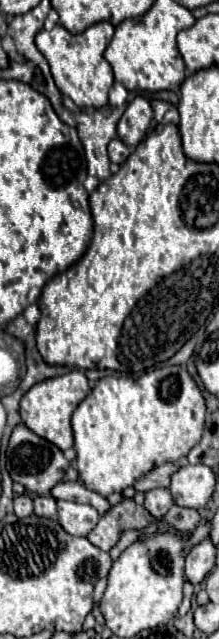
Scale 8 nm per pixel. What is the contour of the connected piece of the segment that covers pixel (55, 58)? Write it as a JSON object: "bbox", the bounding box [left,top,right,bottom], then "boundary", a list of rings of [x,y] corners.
{"bbox":[35,22,113,110],"boundary":[[[97,22],[81,34],[69,34],[63,26],[53,30],[41,30],[35,38],[39,52],[47,58],[51,66],[53,80],[63,96],[69,96],[83,110],[99,110],[107,104],[107,94],[113,86],[113,70],[103,58],[107,44],[113,38],[113,26],[109,22]]]}

